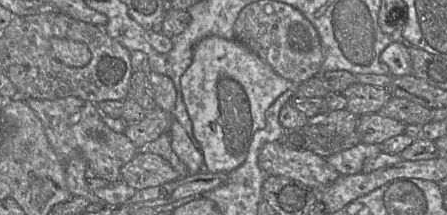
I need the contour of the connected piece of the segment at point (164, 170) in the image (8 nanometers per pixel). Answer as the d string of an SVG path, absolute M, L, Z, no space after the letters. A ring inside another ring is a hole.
M140 149L121 168L120 175L120 180L136 190L159 186L180 177L167 160L145 149Z

